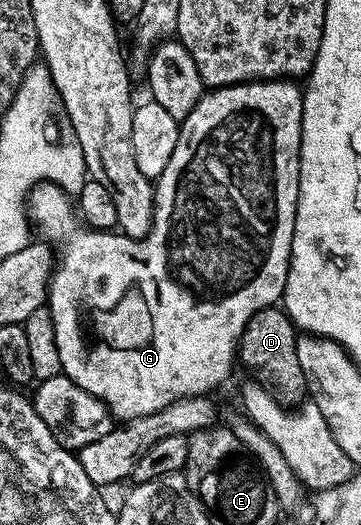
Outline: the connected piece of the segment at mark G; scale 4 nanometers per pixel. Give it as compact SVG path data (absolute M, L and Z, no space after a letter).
M273 79L271 81L245 81L242 85L223 85L220 89L212 89L205 92L200 101L194 107L194 111L190 111L190 115L186 115L184 120L179 122L179 133L177 135L177 143L174 146L173 154L170 155L169 163L166 164L165 170L162 171L160 177L154 181L154 192L156 195L156 206L154 207L154 219L150 231L144 237L139 239L134 237L126 237L116 231L101 231L99 229L89 229L78 220L77 210L74 208L74 201L69 194L63 189L57 187L49 181L41 181L40 184L28 192L28 200L26 202L26 212L28 220L34 226L35 232L40 233L45 242L56 244L55 252L58 254L58 260L55 262L54 269L49 283L48 292L46 294L46 308L54 321L54 335L58 343L58 359L60 360L60 368L63 376L68 377L74 383L78 383L78 387L82 387L82 391L86 391L90 395L94 395L107 408L109 413L117 422L133 421L142 415L154 415L154 411L162 411L162 407L170 407L170 403L174 403L178 399L186 399L187 397L202 397L211 394L211 389L216 389L228 376L232 373L232 364L235 366L238 361L238 346L240 337L246 331L246 323L250 323L250 319L258 311L273 308L283 298L284 288L286 287L286 279L288 278L288 260L290 259L290 251L292 250L292 240L294 239L294 223L296 222L296 204L298 203L298 191L300 190L300 136L302 135L302 103L304 102L304 90L295 80L292 79Z

